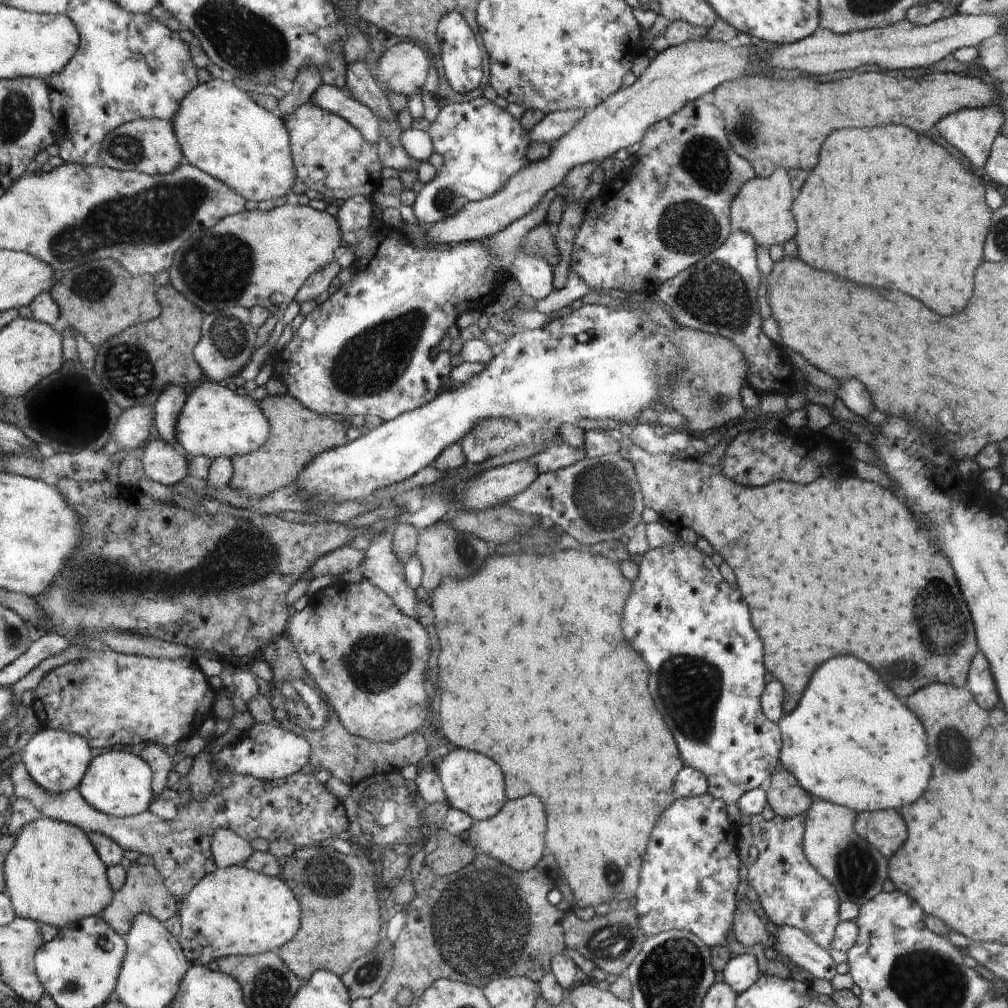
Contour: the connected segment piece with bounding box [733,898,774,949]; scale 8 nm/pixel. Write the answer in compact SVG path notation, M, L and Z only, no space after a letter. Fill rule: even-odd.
M748 898L736 902L734 936L744 947L751 949L754 944L770 943L774 940L766 930L767 922L754 911Z

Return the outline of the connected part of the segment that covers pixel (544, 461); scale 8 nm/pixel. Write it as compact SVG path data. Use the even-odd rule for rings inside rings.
M561 442L559 445L551 446L541 453L530 456L526 462L535 464L538 474L546 474L546 472L556 472L567 466L572 466L586 457L585 448L572 448L569 444Z

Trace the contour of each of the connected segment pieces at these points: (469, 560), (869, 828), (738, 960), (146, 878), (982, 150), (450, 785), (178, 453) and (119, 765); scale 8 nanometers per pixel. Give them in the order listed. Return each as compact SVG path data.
M446 519L418 530L415 555L422 565L421 585L432 592L442 582L444 576L454 580L464 580L476 574L476 570L486 564L486 558L492 553L491 545L466 532L456 530Z
M896 810L860 812L855 820L855 831L879 849L889 861L908 836L906 824Z
M752 954L733 956L723 973L723 981L731 985L738 994L748 990L760 975L757 959Z
M132 863L128 869L126 886L116 893L114 902L103 912L102 916L123 937L131 934L133 924L139 914L148 912L163 922L174 918L179 914L181 900L177 899L171 889L168 888L163 873L155 865L141 865Z
M994 104L994 106L984 108L964 108L962 111L952 112L944 120L940 120L940 124L936 124L936 128L938 128L940 136L970 162L970 166L982 168L982 166L986 166L987 160L991 156L991 148L1006 122L1007 114L1004 113L1004 108L1000 108L1000 104Z
M447 747L443 749L442 756L437 758L434 765L450 807L468 813L474 820L483 821L498 815L506 806L504 802L507 794L504 794L502 772L494 764L494 760L476 752Z
M161 438L147 446L143 460L147 476L166 486L175 487L191 474L191 460L187 449Z
M117 748L98 755L79 788L94 808L110 816L131 817L149 811L158 797L155 794L155 772L152 765L141 755Z

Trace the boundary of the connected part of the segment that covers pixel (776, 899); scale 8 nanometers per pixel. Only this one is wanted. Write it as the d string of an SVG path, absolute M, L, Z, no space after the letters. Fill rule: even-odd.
M806 814L793 816L790 817L783 817L776 815L775 818L772 818L772 820L765 820L762 815L756 815L751 816L750 820L750 832L752 832L752 842L753 845L758 848L759 855L758 858L756 858L756 861L751 864L751 866L748 867L748 875L744 877L745 880L748 881L748 884L756 890L758 893L758 900L760 902L760 905L762 908L764 908L764 912L766 915L768 915L769 920L775 925L775 926L792 926L794 928L797 928L798 930L802 930L802 932L806 933L806 936L809 936L820 946L820 948L823 948L824 950L830 951L832 949L832 943L834 942L835 938L835 931L838 930L838 924L839 924L839 895L838 890L835 888L835 886L827 879L827 877L824 877L822 873L820 873L814 865L811 864L811 862L807 859L806 854L803 850L803 839L805 838L805 830L806 830L806 824L807 824L807 816Z

